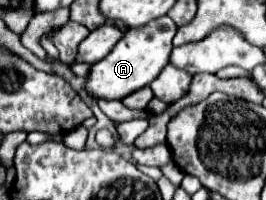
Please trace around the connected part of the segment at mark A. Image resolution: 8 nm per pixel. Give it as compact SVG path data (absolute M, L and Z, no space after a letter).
M158 17L140 29L128 29L128 33L116 43L116 47L98 63L92 65L86 89L96 99L124 99L126 95L150 85L160 71L170 63L172 39L176 35L176 23L170 17Z

